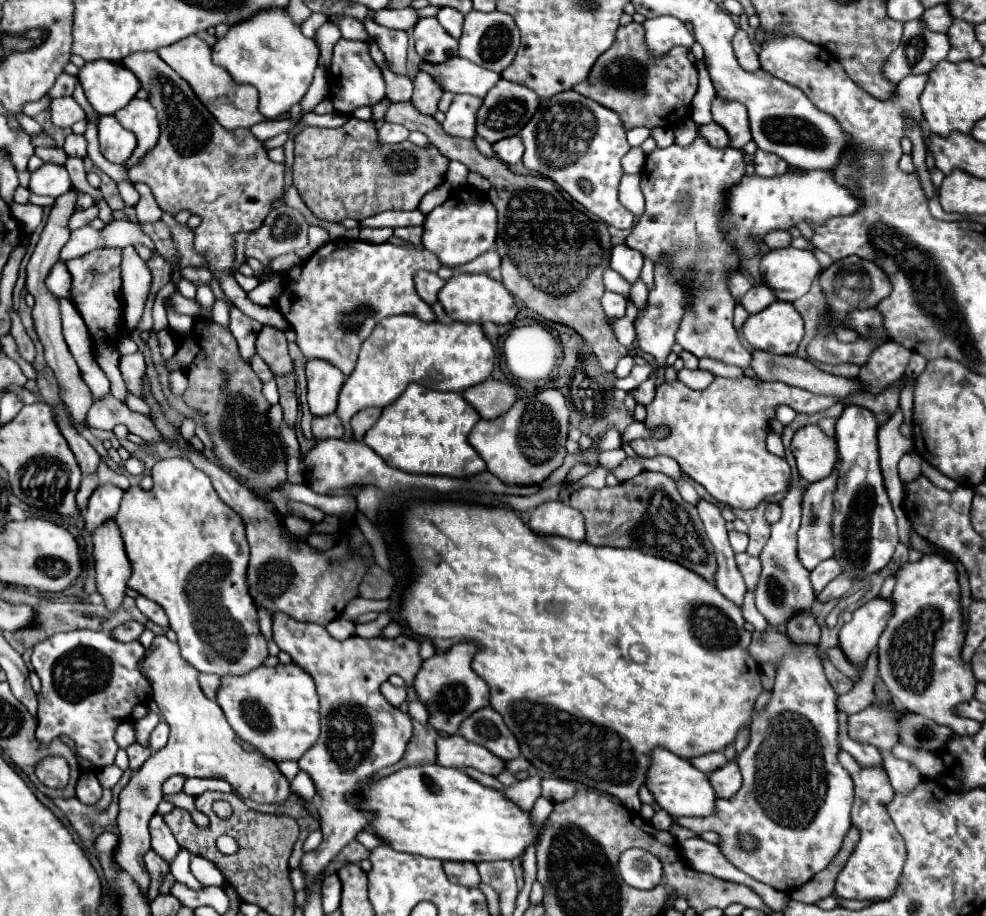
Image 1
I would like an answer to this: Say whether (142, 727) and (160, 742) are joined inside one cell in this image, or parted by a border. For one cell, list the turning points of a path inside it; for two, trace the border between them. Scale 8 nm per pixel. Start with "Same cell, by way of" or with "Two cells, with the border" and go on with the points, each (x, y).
Two cells, with the border (150, 748), (150, 738), (152, 732), (156, 729), (156, 726), (158, 726), (159, 721), (161, 719)

